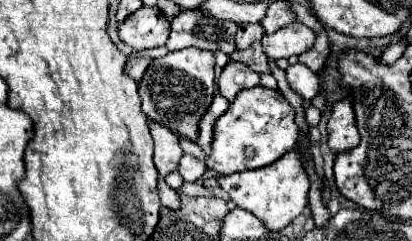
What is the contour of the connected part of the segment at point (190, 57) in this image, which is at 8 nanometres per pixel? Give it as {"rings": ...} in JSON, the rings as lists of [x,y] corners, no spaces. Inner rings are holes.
{"rings":[[[195,46],[169,52],[163,58],[155,58],[143,80],[139,82],[139,96],[143,100],[143,114],[167,126],[173,134],[183,136],[191,142],[199,138],[199,122],[205,116],[211,100],[215,96],[215,82],[213,82],[213,52],[199,50]]]}

